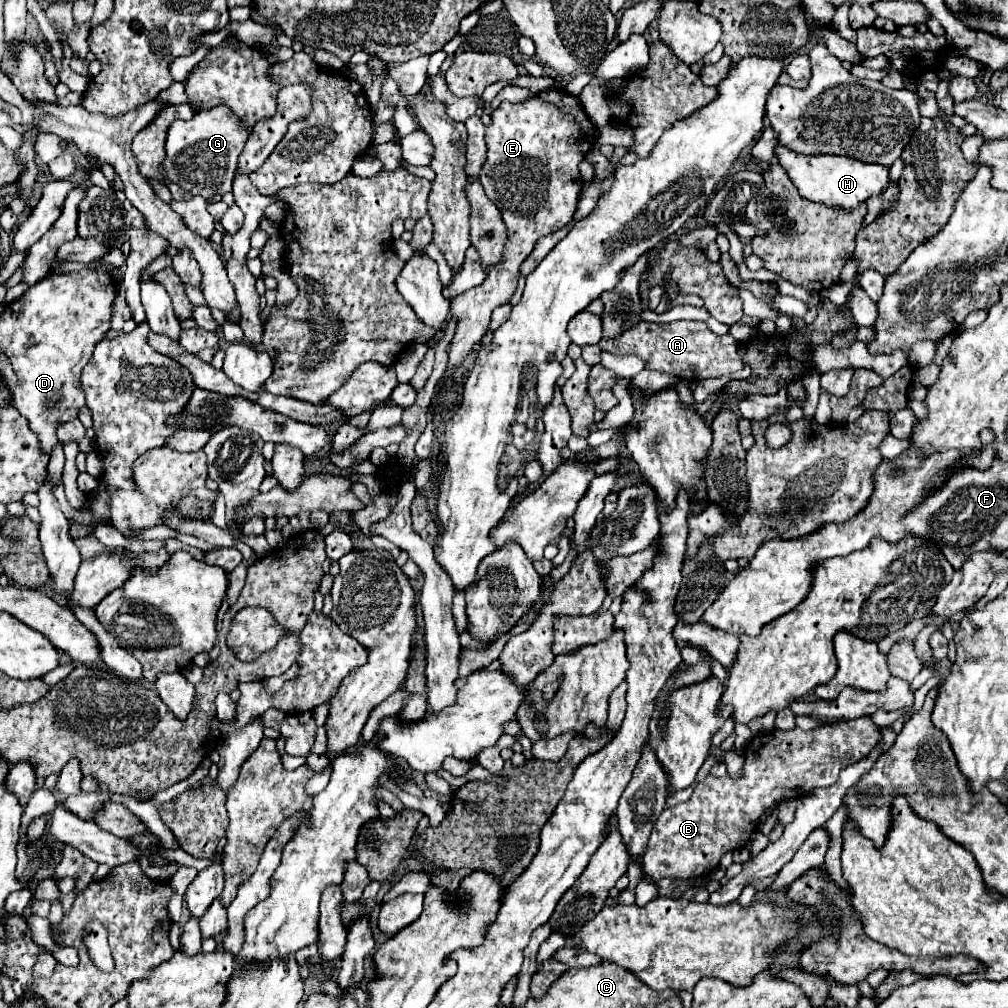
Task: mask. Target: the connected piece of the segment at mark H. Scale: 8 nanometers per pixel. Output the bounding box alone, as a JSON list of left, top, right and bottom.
[776,147,890,209]

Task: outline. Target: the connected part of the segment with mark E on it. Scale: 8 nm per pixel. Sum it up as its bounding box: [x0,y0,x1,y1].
[444,89,596,377]

